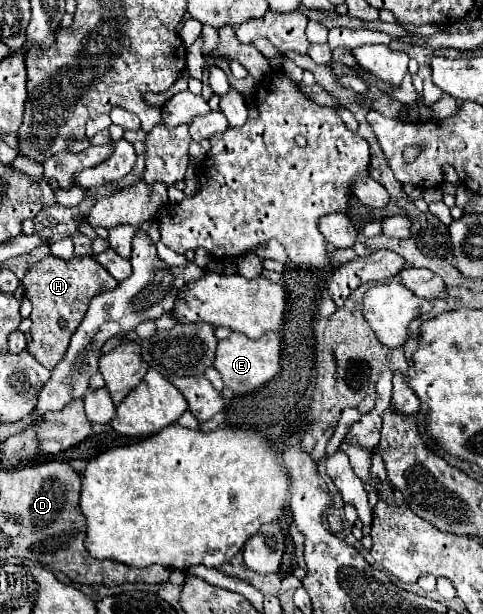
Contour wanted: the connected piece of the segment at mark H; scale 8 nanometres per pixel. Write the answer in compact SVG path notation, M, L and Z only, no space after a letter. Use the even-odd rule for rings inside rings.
M45 256L25 272L21 282L25 286L25 296L33 304L33 342L27 346L27 350L49 370L53 370L65 358L69 340L85 318L91 298L119 286L119 282L93 256L73 256L71 260Z

